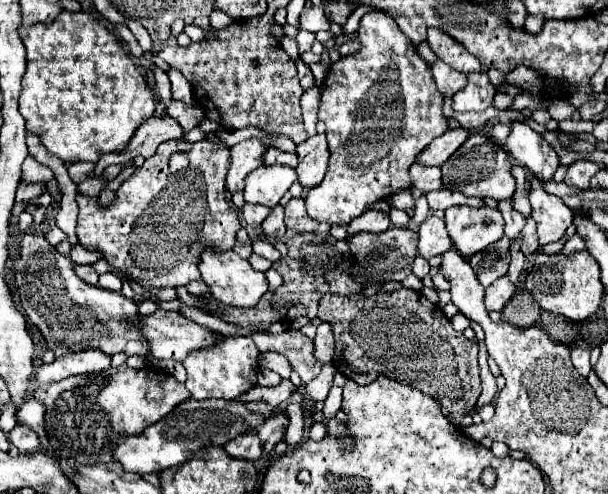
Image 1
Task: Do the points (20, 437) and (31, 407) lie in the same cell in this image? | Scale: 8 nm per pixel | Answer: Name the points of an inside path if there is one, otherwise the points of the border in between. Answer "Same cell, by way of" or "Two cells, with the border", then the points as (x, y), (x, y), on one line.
Two cells, with the border (18, 425), (23, 425), (24, 427), (34, 430), (40, 436), (40, 441), (42, 441), (42, 448)

